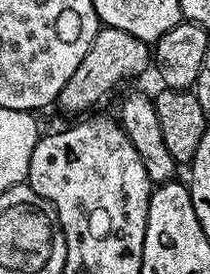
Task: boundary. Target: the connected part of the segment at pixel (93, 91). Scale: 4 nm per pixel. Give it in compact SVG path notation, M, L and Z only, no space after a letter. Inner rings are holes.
M101 27L96 32L94 43L90 43L90 51L82 55L82 63L78 63L74 75L66 79L66 87L62 87L58 105L68 113L87 114L87 109L98 104L119 81L124 81L135 73L144 73L147 69L150 69L149 42L138 39L126 31Z

